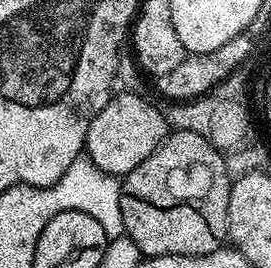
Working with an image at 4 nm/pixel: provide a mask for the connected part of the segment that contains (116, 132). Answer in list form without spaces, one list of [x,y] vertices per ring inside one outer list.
[[[116,92],[106,103],[104,109],[101,109],[97,117],[90,122],[84,148],[88,159],[103,172],[122,177],[135,169],[141,161],[145,161],[146,157],[151,156],[168,134],[169,121],[164,112],[162,114],[153,104],[135,93]]]

